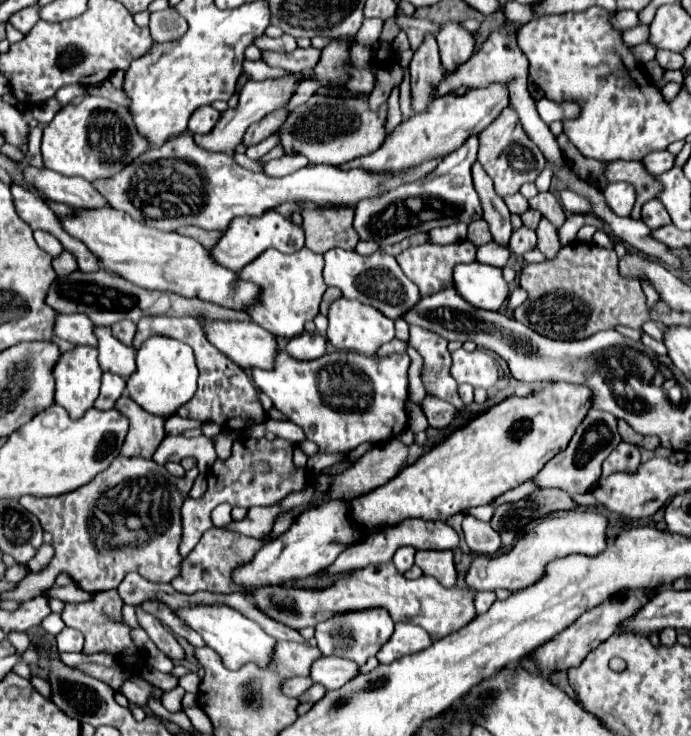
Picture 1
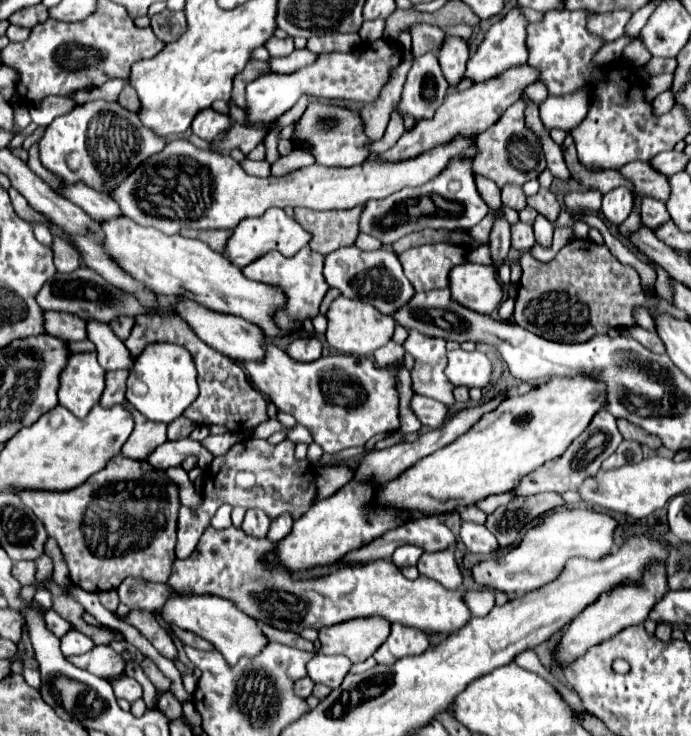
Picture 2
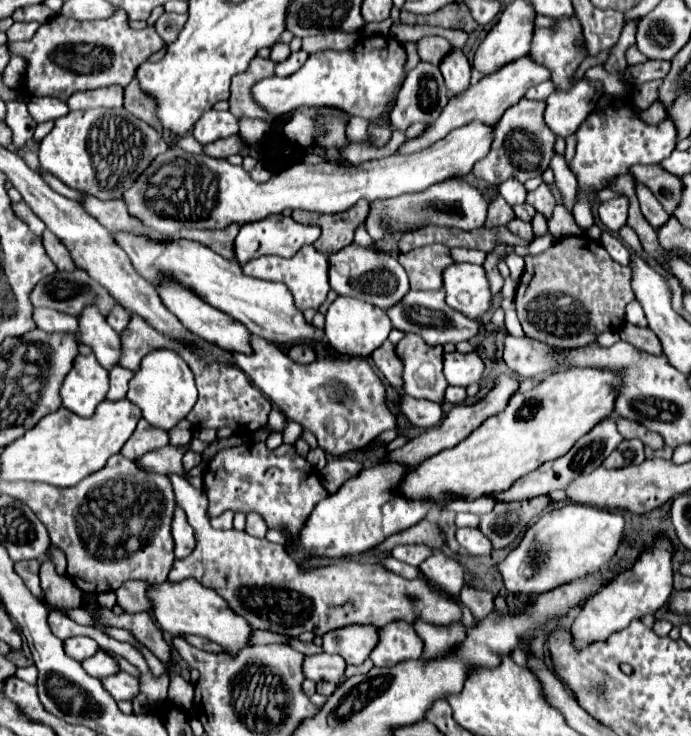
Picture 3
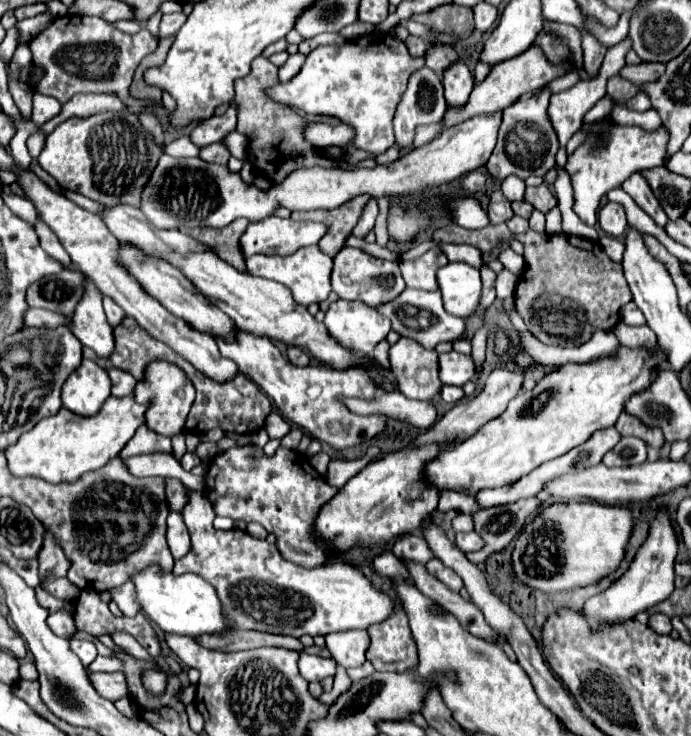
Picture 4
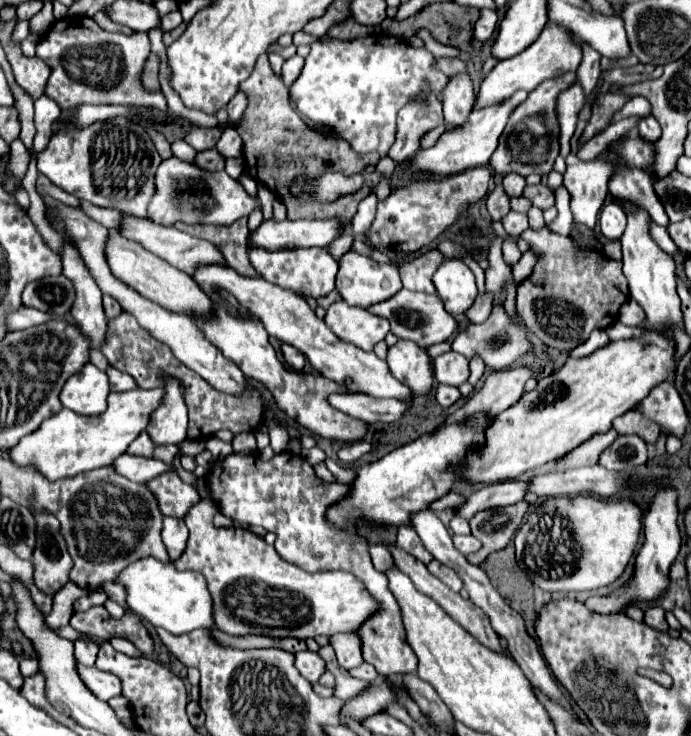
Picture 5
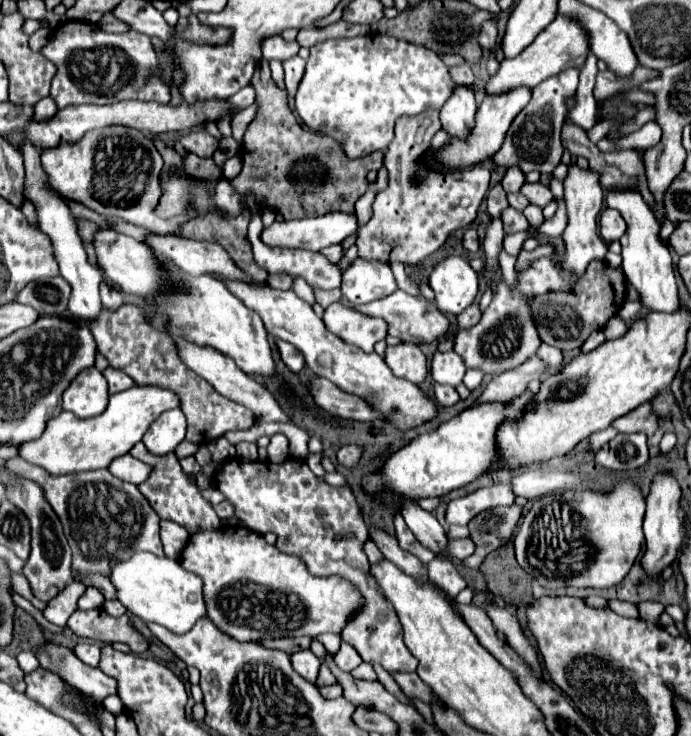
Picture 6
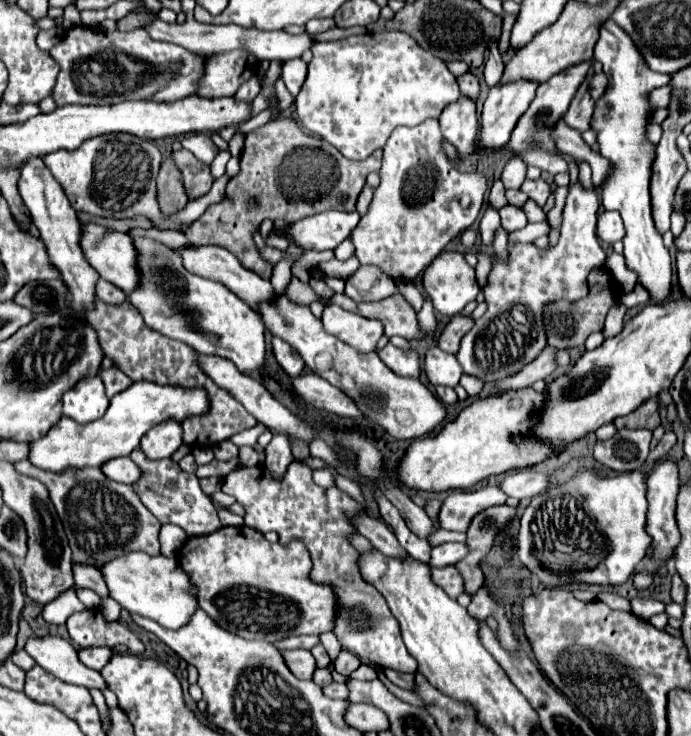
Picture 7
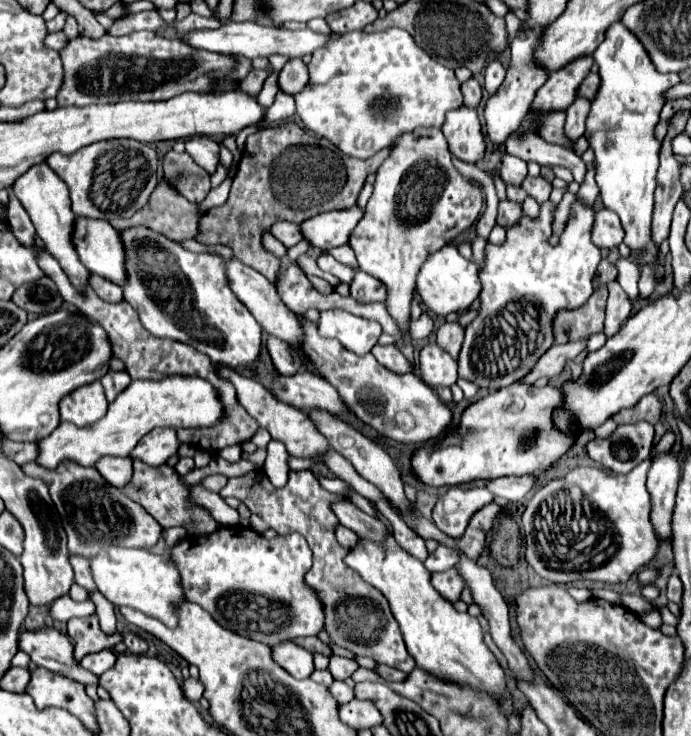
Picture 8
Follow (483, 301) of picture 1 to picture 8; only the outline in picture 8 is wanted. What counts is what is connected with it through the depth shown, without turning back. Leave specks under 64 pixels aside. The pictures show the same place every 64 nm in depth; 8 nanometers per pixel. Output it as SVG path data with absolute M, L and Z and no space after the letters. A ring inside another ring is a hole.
M446 244L438 252L430 254L416 278L416 294L420 296L420 302L438 316L448 316L452 312L466 310L478 298L480 290L482 286L480 286L476 264L460 256L454 244Z

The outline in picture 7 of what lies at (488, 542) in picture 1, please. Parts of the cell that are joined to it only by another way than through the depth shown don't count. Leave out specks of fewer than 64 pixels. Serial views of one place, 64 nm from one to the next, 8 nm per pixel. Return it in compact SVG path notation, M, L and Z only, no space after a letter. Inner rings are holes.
M450 542L450 544L440 544L432 548L432 558L428 562L430 568L444 568L444 566L454 566L466 556L466 546L460 542Z

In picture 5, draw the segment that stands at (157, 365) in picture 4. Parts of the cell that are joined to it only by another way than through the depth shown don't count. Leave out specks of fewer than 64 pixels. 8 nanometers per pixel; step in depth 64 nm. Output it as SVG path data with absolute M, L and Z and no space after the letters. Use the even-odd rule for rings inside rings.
M168 380L164 390L166 390L164 404L152 414L152 420L146 428L150 440L156 446L180 444L186 440L188 412L186 412L182 388L176 386L174 380Z

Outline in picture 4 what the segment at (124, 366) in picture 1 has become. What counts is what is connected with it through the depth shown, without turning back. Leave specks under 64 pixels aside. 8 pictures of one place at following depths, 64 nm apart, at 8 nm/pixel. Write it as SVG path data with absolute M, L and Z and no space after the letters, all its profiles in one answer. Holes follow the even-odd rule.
M86 278L84 294L74 310L72 332L84 346L92 348L100 358L108 358L112 354L114 348L112 326L106 322L102 310L102 292L90 278Z

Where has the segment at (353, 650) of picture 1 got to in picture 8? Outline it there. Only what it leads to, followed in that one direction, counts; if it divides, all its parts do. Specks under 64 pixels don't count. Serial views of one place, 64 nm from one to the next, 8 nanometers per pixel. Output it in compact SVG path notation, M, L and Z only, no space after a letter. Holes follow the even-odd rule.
M332 656L330 664L328 664L328 670L334 676L334 680L348 680L358 670L358 664L352 658Z

